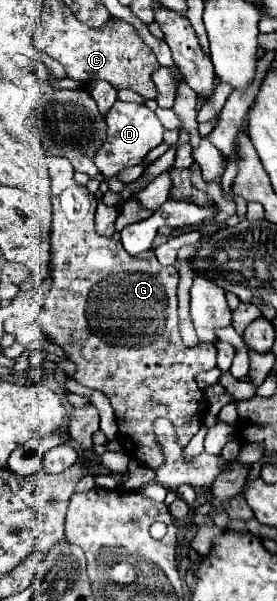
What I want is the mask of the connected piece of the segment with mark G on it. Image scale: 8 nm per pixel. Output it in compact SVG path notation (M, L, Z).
M45 153L49 177L51 177L51 205L53 205L53 225L51 225L51 263L53 263L53 287L47 293L45 307L39 315L43 333L51 337L75 363L75 379L91 389L101 391L109 397L113 407L119 439L123 439L125 451L131 447L133 459L143 465L157 469L161 465L161 451L153 437L153 421L157 417L167 417L177 429L181 445L187 445L191 437L199 431L203 423L203 413L207 411L207 399L195 383L195 375L215 367L217 349L213 343L201 343L197 347L185 347L177 325L177 269L163 267L153 251L139 255L125 253L123 245L115 239L101 237L95 231L95 209L97 201L87 191L73 181L73 167L65 157L53 157Z

